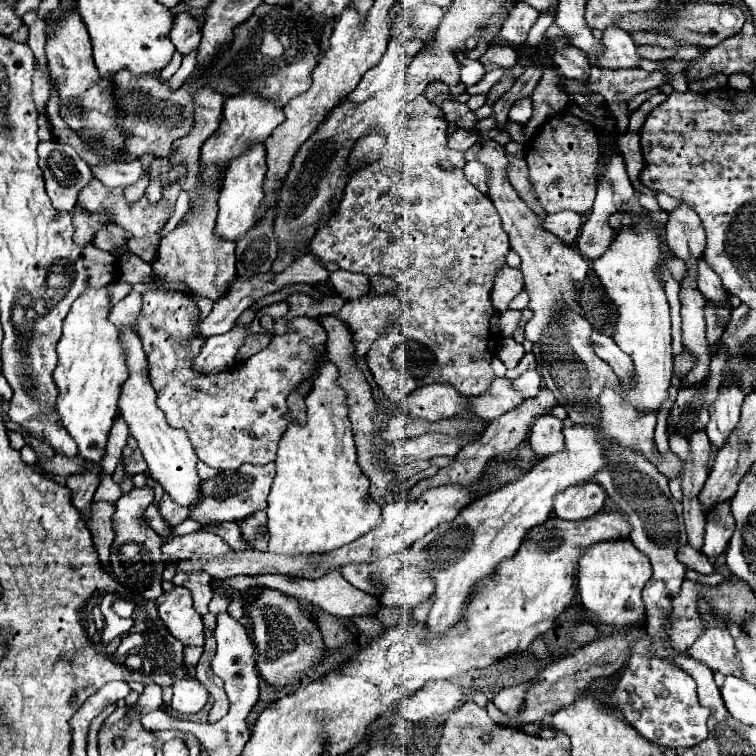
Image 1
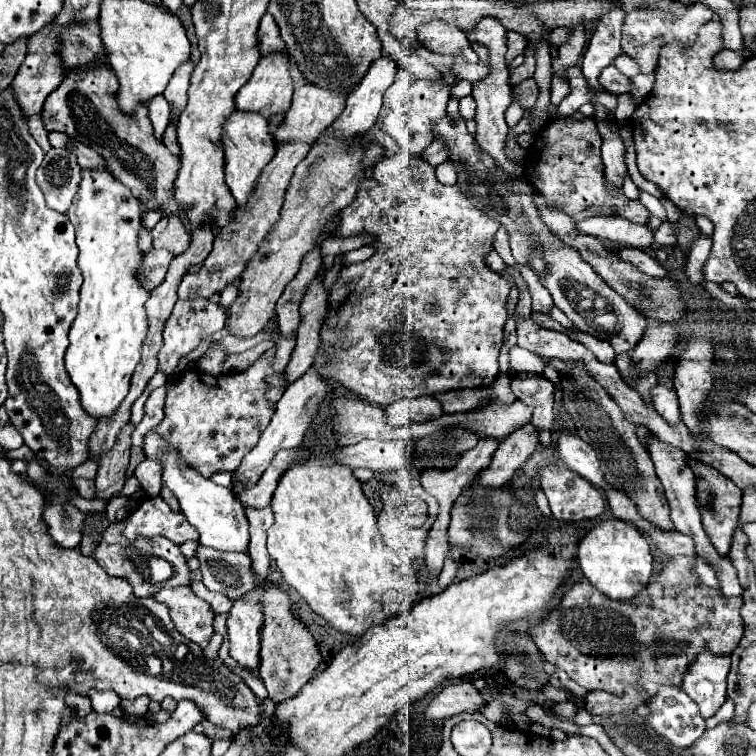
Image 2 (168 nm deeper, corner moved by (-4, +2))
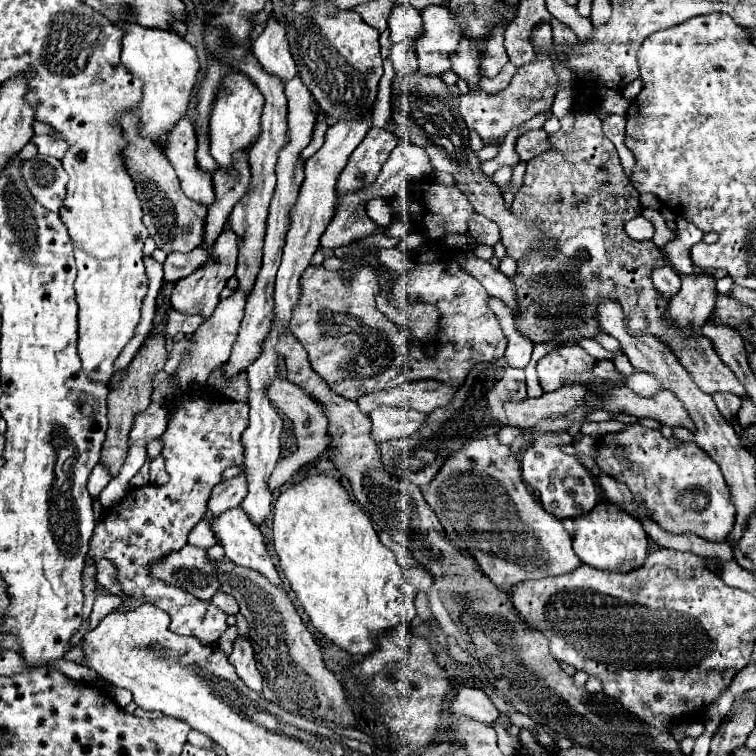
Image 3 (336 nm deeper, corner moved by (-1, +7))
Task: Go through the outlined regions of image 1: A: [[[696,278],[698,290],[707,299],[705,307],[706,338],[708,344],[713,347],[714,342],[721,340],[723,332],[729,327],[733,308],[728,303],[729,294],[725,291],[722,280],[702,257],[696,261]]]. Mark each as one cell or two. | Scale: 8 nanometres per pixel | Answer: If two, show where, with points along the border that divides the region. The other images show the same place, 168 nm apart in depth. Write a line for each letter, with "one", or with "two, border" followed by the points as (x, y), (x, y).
A: two, border (707, 302), (714, 308), (717, 321), (724, 330)

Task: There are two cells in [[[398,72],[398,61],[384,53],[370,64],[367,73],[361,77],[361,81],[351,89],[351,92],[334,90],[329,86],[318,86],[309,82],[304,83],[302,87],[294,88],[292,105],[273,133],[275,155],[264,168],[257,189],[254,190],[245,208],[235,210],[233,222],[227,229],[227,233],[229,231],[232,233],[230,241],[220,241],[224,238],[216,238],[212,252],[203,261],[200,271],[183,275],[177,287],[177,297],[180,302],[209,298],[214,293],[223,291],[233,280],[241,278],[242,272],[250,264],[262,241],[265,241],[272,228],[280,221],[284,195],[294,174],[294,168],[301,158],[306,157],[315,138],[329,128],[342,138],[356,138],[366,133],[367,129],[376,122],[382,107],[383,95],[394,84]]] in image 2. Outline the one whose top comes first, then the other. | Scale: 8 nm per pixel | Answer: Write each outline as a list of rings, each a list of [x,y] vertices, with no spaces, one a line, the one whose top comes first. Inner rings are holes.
[[[384,53],[379,59],[372,62],[367,73],[361,77],[358,85],[355,85],[351,89],[351,92],[347,92],[345,109],[342,110],[342,114],[340,114],[333,126],[331,126],[333,133],[342,138],[356,138],[366,133],[367,129],[370,129],[370,127],[374,125],[374,122],[376,122],[376,117],[382,107],[383,95],[386,90],[394,84],[398,72],[399,63],[394,57],[391,57],[391,55]]]
[[[309,82],[304,83],[302,87],[294,88],[292,105],[273,133],[275,155],[264,168],[257,189],[254,190],[245,208],[235,210],[233,222],[227,229],[227,233],[229,231],[232,233],[230,241],[220,241],[224,238],[216,238],[212,252],[203,261],[200,271],[183,275],[177,287],[177,297],[180,302],[209,298],[214,293],[223,291],[233,280],[241,278],[242,272],[250,264],[262,241],[265,241],[272,228],[280,221],[284,195],[294,174],[294,168],[301,158],[306,157],[315,138],[331,128],[342,114],[342,110],[345,109],[346,96],[345,90],[334,90],[329,86],[318,86]]]

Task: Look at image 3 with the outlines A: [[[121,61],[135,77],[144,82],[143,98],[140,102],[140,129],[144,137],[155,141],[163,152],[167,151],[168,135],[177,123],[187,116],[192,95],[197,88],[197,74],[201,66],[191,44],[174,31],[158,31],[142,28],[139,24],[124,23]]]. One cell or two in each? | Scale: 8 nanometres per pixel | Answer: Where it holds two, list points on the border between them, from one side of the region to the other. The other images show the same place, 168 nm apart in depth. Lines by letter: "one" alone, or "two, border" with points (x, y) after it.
A: one

